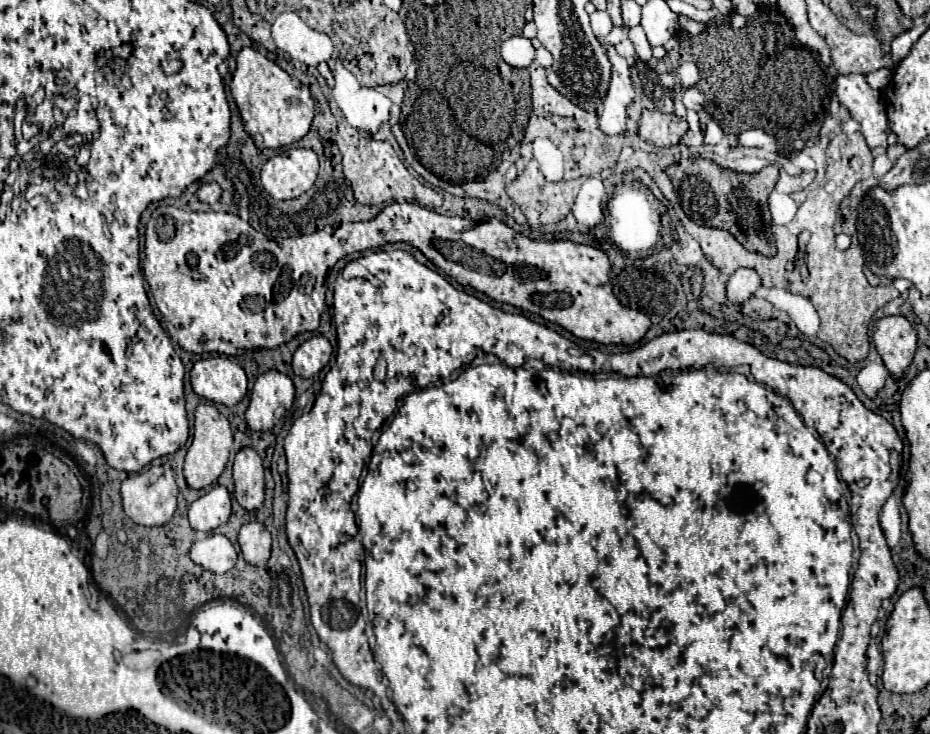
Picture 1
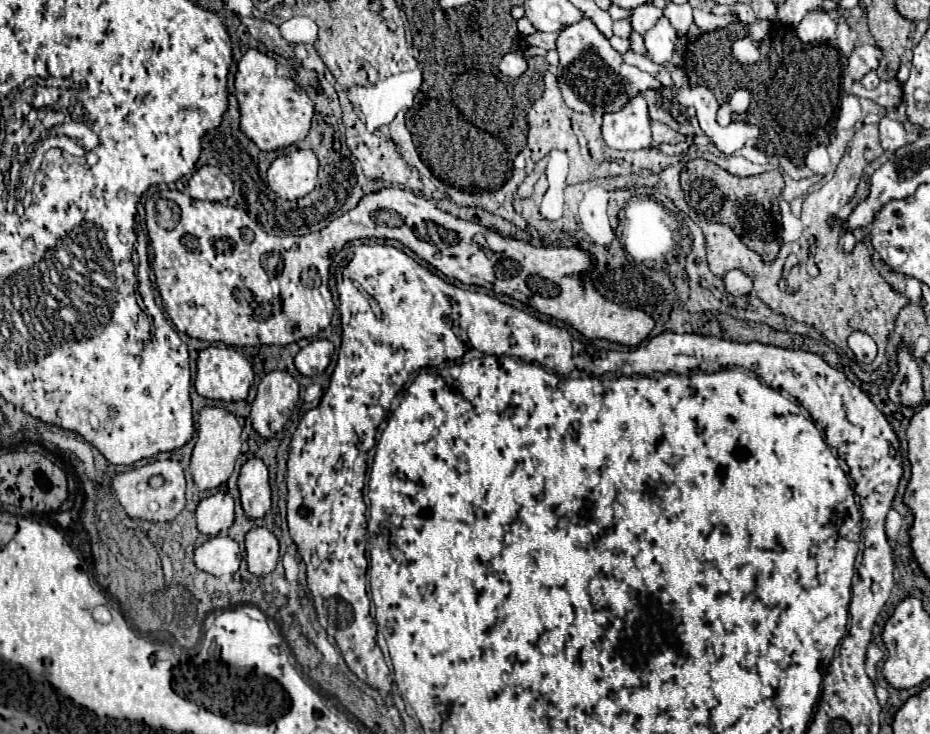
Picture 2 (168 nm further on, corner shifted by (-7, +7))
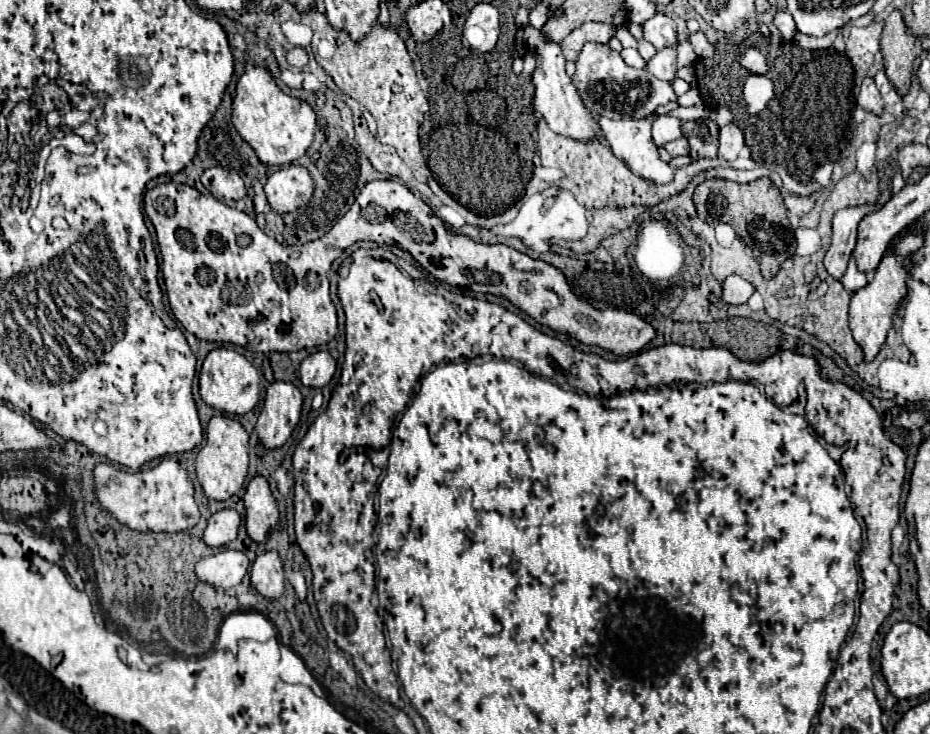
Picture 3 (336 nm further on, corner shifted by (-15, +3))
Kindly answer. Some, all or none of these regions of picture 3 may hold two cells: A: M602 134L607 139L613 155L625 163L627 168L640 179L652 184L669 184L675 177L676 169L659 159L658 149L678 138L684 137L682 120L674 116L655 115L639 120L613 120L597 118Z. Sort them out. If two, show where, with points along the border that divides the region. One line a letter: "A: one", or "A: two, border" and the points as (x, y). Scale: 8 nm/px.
A: two, border (653, 117), (651, 138), (652, 143), (657, 149)

